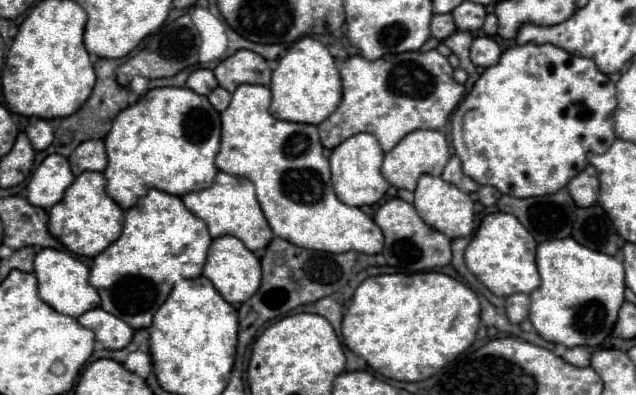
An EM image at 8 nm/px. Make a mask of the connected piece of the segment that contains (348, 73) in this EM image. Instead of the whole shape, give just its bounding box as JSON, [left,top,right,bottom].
[318,50,464,152]

